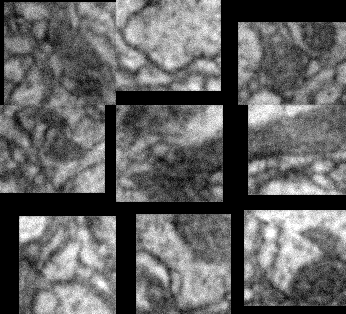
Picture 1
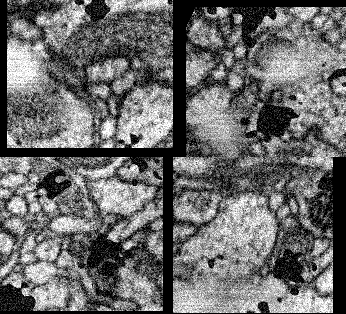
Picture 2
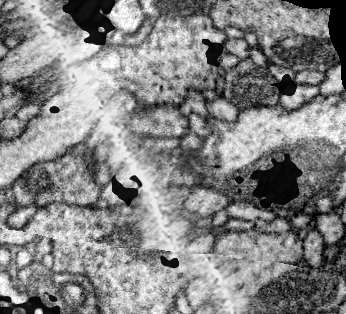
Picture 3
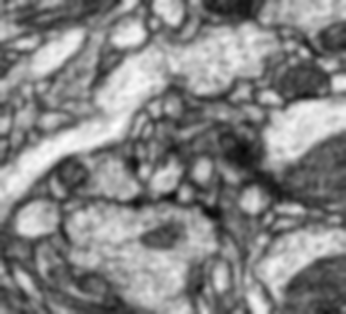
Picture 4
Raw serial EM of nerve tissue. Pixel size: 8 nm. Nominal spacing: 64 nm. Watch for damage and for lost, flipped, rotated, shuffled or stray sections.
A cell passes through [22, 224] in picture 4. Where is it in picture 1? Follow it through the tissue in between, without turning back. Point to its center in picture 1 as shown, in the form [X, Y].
[28, 221]

